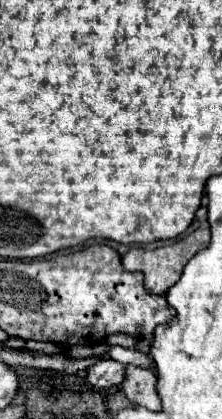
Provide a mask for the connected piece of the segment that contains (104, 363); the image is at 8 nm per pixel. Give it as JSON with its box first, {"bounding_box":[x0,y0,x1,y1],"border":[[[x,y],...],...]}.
{"bounding_box":[88,360,126,388],"border":[[[98,360],[90,370],[88,370],[88,382],[96,388],[112,388],[124,382],[126,376],[126,366],[116,362],[116,360]]]}

